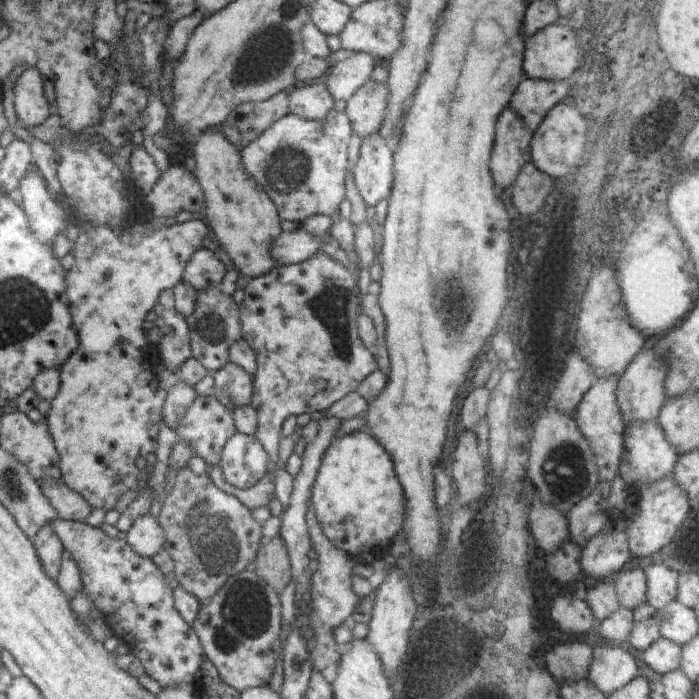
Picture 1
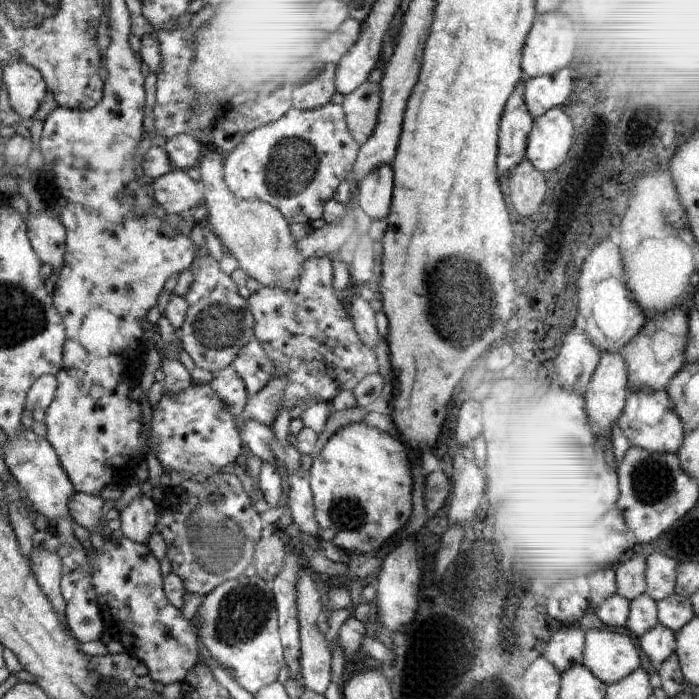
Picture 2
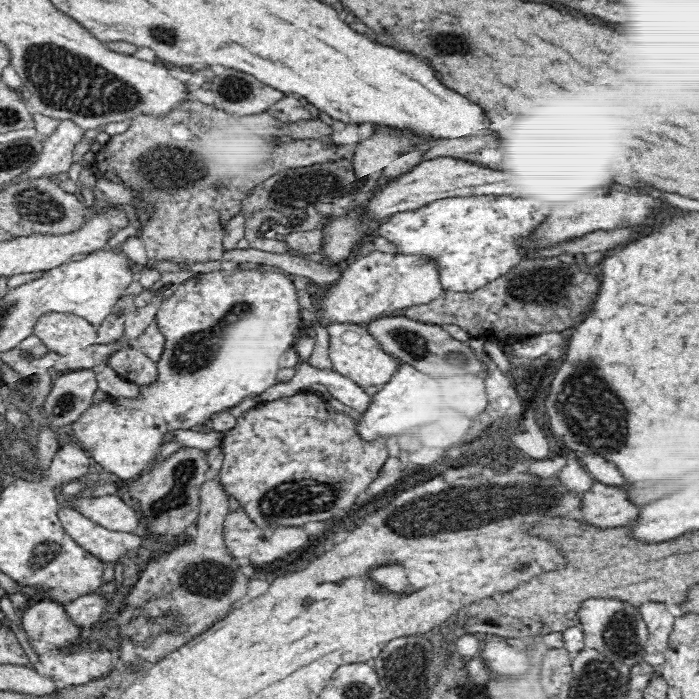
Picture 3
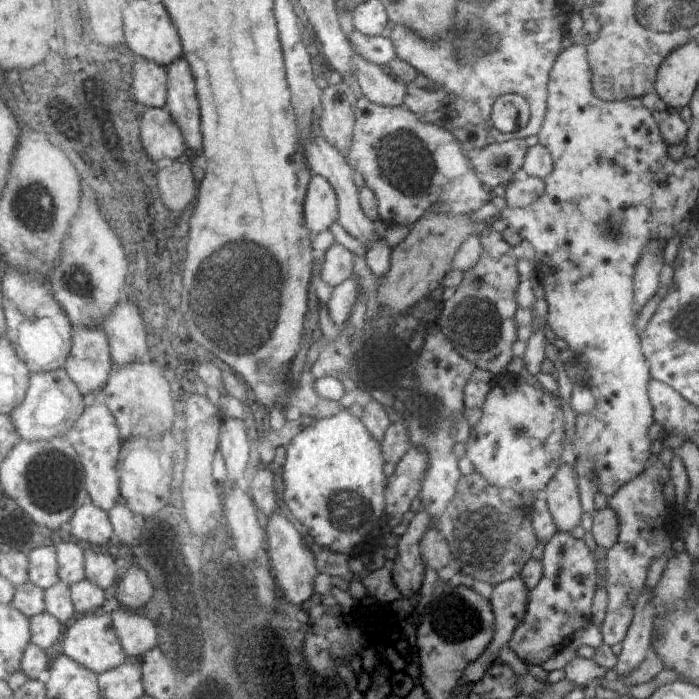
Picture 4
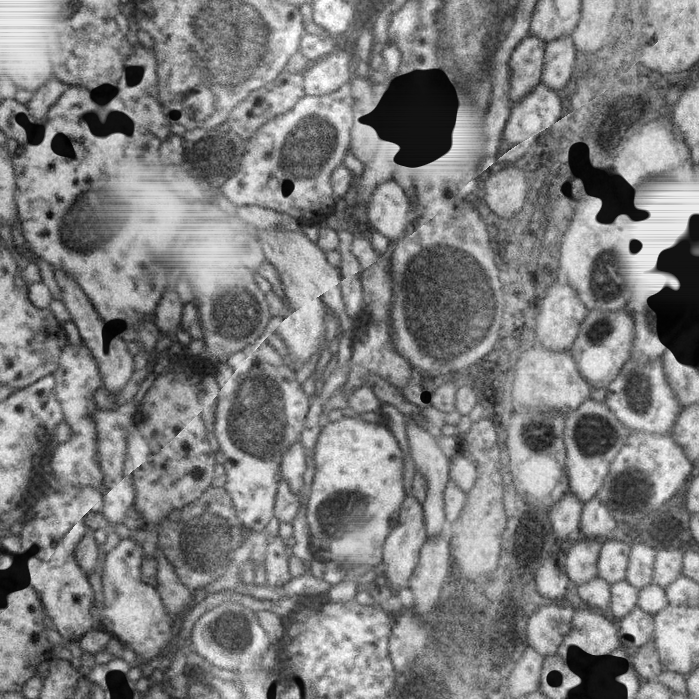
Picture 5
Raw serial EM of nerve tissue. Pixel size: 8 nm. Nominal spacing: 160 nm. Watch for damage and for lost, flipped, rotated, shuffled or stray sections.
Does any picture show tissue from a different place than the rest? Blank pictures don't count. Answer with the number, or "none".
3

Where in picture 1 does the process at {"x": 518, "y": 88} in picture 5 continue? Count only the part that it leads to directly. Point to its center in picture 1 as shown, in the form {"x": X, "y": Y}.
{"x": 511, "y": 143}

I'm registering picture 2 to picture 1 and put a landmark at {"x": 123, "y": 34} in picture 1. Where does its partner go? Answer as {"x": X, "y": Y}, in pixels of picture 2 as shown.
{"x": 123, "y": 34}

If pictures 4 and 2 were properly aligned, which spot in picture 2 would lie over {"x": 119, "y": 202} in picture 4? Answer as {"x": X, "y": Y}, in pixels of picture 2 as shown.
{"x": 579, "y": 202}

